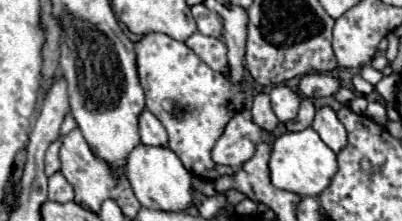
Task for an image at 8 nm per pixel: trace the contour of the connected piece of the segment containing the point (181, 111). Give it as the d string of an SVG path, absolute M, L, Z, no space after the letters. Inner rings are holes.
M148 33L136 43L138 75L146 93L146 107L166 127L170 149L180 157L184 167L202 179L216 181L224 175L234 175L228 165L212 161L212 147L224 133L226 123L246 107L242 85L228 81L222 73L212 71L186 43L170 39L164 33Z

